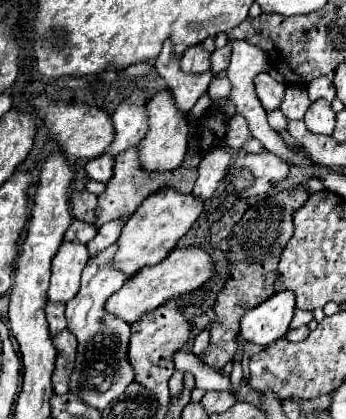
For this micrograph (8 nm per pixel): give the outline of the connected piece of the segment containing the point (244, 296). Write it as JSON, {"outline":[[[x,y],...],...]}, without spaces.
{"outline":[[[297,184],[291,190],[265,196],[255,206],[251,206],[243,214],[241,222],[235,226],[233,238],[229,240],[231,264],[233,264],[231,278],[227,280],[225,288],[217,296],[217,304],[215,304],[217,320],[211,328],[211,342],[207,350],[199,356],[203,364],[221,370],[227,362],[231,362],[237,350],[239,320],[247,310],[259,306],[261,302],[265,302],[269,296],[275,294],[273,282],[277,278],[277,262],[285,244],[293,236],[293,214],[307,202],[309,196],[311,192],[303,184]]]}

